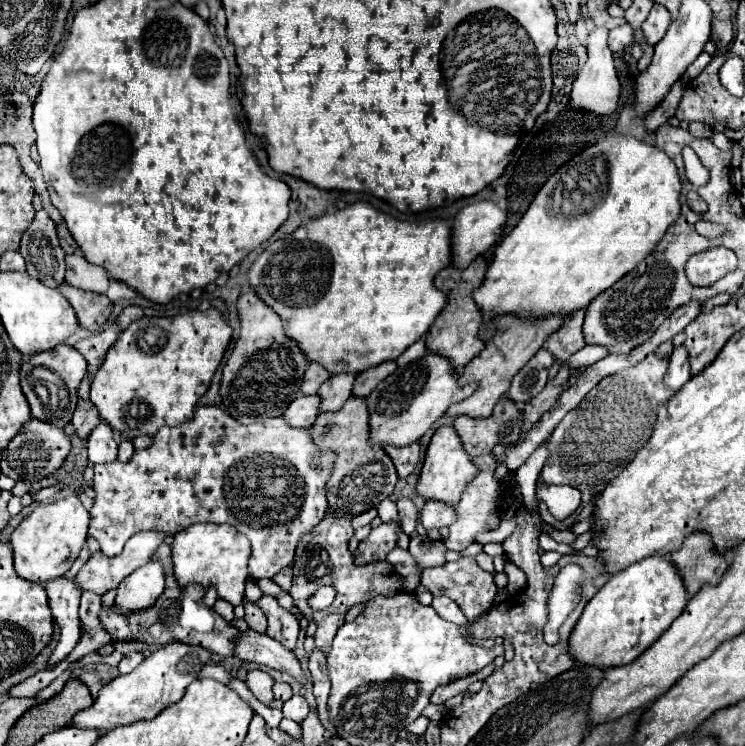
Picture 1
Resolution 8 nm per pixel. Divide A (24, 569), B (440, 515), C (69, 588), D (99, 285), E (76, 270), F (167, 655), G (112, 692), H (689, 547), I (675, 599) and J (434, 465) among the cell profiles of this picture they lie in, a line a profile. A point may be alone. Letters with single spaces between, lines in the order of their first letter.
A
B
C
D E
F G
H
I
J

